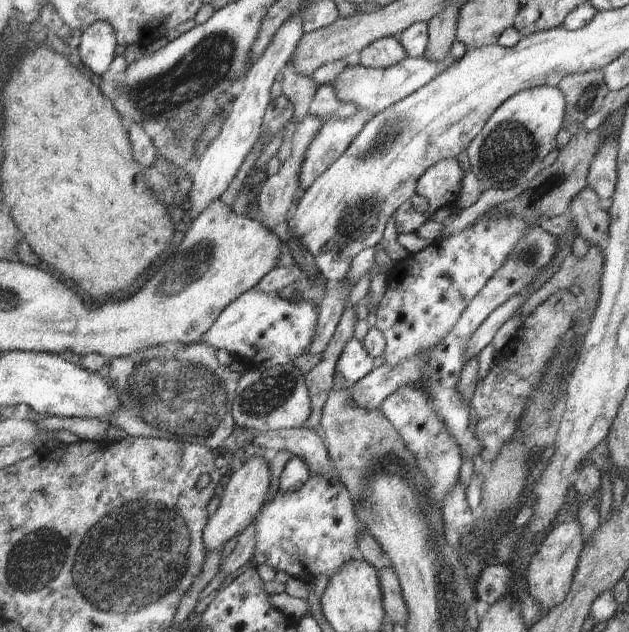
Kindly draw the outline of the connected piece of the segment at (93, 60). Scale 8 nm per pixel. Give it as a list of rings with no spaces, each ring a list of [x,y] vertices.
[[[110,21],[91,24],[81,36],[79,56],[97,75],[111,70],[118,48],[116,30]]]

